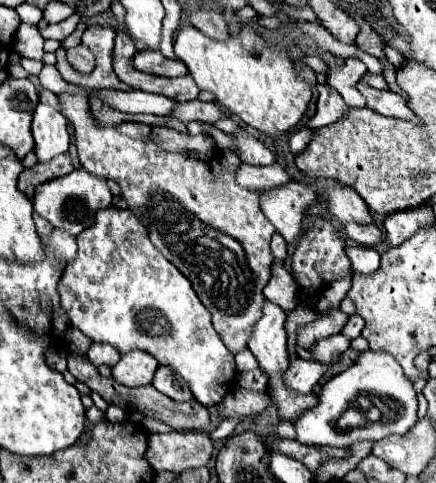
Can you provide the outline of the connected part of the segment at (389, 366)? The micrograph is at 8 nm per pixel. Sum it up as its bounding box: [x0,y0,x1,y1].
[294,351,418,447]

